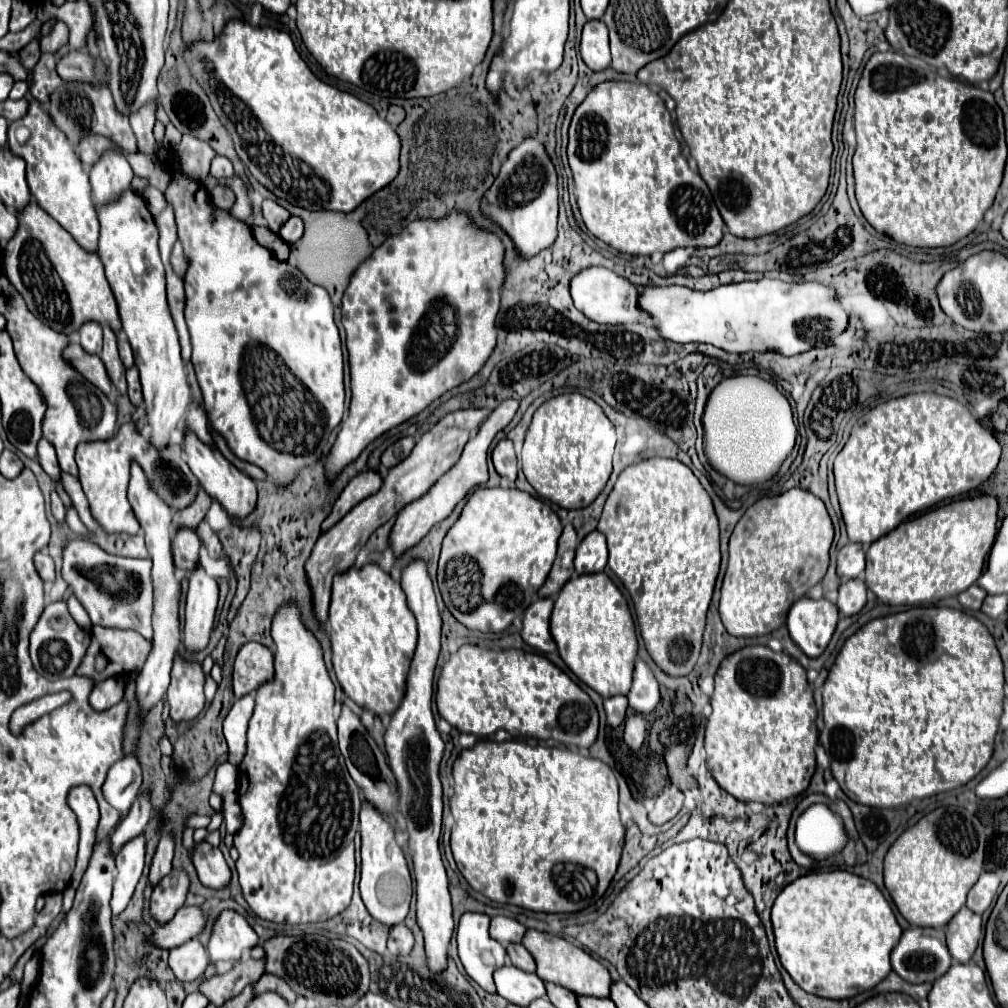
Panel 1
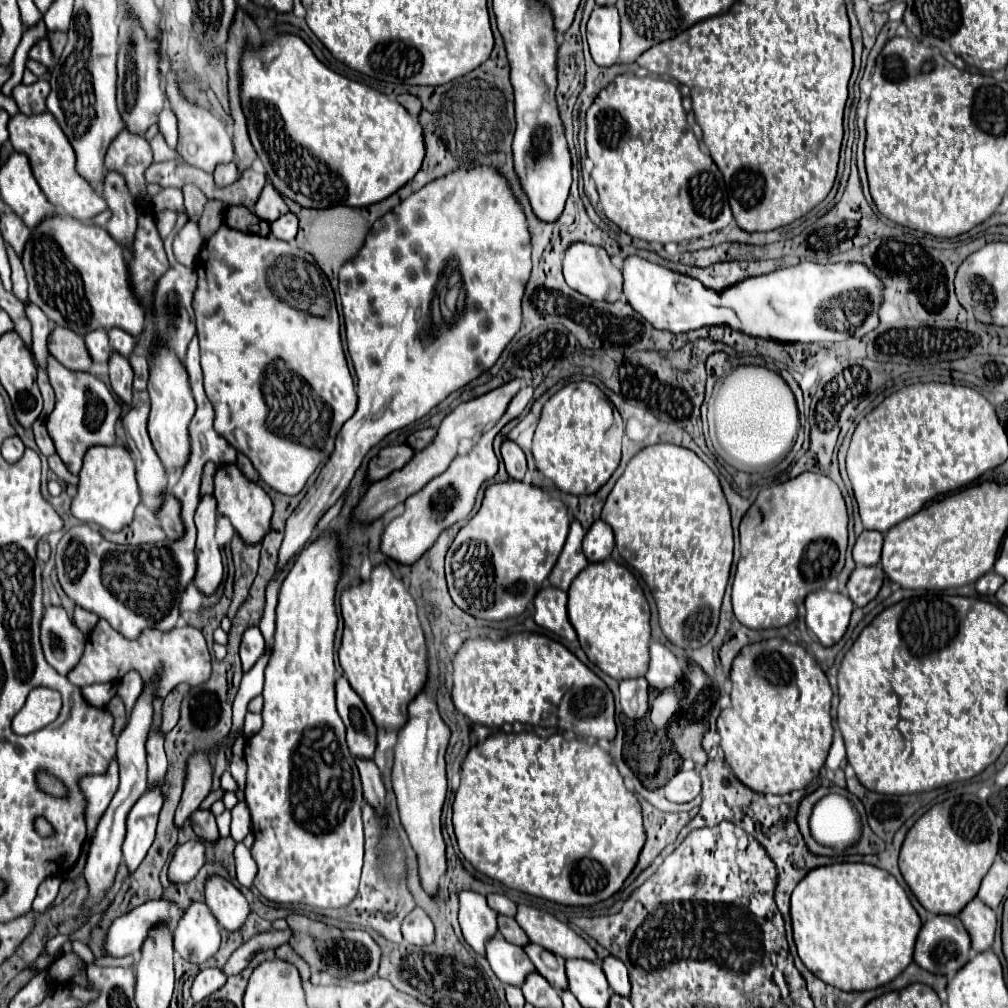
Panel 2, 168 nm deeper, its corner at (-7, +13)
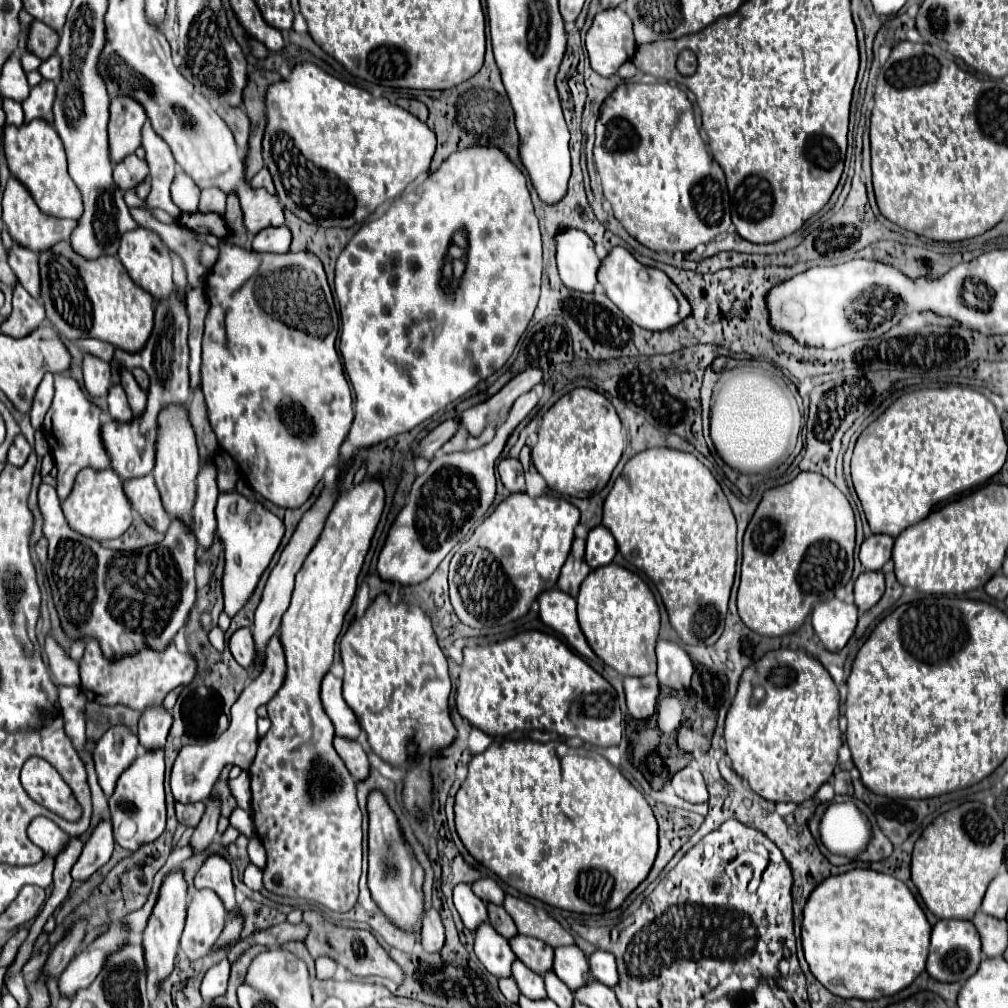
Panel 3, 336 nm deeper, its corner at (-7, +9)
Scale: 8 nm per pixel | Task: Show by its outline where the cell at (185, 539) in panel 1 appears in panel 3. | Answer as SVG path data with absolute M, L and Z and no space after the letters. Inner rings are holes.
M143 476L137 480L125 480L123 482L125 496L129 498L133 510L157 532L167 532L169 528L169 514L165 512L161 500L159 500L159 490L155 486L153 476Z

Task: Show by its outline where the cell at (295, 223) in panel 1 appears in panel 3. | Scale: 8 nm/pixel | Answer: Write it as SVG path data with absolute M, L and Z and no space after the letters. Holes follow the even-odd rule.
M279 226L279 228L265 228L261 230L253 242L251 242L251 250L253 252L275 252L275 254L283 254L289 250L291 244L291 232L287 226Z

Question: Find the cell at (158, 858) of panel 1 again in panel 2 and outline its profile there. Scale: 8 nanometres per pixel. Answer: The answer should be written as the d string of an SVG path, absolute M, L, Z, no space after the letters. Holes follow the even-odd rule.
M197 752L189 760L185 790L181 796L181 802L175 812L175 826L181 828L185 820L199 808L199 804L205 800L205 796L211 792L211 772L213 764L209 762L209 756L203 752Z

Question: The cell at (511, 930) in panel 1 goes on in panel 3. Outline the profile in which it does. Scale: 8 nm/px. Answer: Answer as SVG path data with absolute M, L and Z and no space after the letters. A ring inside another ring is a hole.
M479 878L473 882L473 892L483 900L483 902L493 902L493 904L503 904L505 892L493 878Z

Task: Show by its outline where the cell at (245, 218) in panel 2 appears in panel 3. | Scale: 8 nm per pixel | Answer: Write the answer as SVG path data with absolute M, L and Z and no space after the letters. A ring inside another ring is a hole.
M185 212L185 214L181 214L181 220L177 220L177 224L185 226L197 234L213 234L217 238L225 238L229 234L225 220L219 214L199 214L199 212L187 214Z

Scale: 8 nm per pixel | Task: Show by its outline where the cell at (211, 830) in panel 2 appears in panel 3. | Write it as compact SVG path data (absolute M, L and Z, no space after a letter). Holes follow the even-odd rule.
M175 802L175 812L177 812L177 820L179 824L185 826L197 826L203 812L205 812L205 804L203 802L193 802L193 804L181 804Z

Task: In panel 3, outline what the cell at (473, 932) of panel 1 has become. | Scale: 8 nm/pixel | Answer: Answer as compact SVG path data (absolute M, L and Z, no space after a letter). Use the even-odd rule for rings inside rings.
M457 884L453 888L453 902L465 928L469 928L471 932L477 928L477 924L487 920L487 906L481 898L473 894L469 884Z

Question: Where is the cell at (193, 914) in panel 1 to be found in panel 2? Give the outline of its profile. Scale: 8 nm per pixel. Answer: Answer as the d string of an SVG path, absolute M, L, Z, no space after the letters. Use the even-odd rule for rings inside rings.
M163 898L149 900L137 906L133 912L113 920L105 952L109 956L137 956L141 944L149 936L149 930L155 928L155 924L167 924L171 920L171 908L175 908L175 902Z

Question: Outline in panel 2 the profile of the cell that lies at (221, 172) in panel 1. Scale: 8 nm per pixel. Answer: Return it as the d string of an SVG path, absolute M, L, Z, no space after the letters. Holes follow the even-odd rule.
M229 162L229 164L217 164L215 168L215 182L217 186L229 186L237 180L237 164Z

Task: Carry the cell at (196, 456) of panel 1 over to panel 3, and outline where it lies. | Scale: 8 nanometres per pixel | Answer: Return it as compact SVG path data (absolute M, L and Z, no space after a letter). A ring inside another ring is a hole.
M237 492L221 494L215 514L217 514L217 536L225 544L225 572L221 580L225 612L229 616L235 616L247 604L249 596L257 588L259 578L273 560L273 554L277 552L283 540L285 526L273 512L263 508L257 500L249 500Z

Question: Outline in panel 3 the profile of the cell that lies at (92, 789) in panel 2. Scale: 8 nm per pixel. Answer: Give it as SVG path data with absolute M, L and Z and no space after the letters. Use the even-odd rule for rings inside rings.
M111 726L97 740L93 760L105 796L111 796L121 772L137 758L137 746L139 740L127 726Z

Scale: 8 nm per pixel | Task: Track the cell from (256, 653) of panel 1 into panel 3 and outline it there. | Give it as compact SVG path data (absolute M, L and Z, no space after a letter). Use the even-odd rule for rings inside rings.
M249 628L237 630L229 640L229 648L231 648L231 654L237 660L237 664L241 664L247 670L253 666L255 650L253 650L253 636L251 636Z

